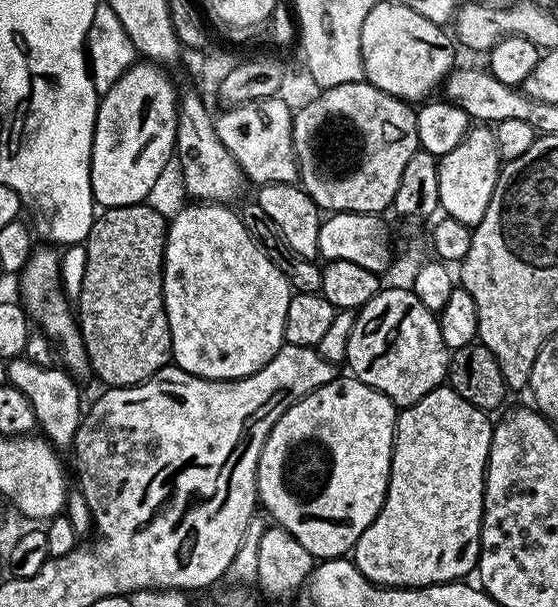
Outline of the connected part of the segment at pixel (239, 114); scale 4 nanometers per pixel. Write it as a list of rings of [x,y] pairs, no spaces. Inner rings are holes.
[[[280,96],[276,97],[258,97],[255,101],[245,101],[241,105],[234,105],[226,108],[226,113],[217,113],[215,124],[217,126],[217,134],[223,143],[223,147],[227,147],[227,151],[231,151],[231,155],[239,163],[242,173],[250,182],[257,181],[258,186],[270,185],[271,183],[287,183],[294,184],[298,180],[297,172],[297,156],[293,150],[293,114],[294,110],[289,109],[289,105],[285,101],[281,101]]]

